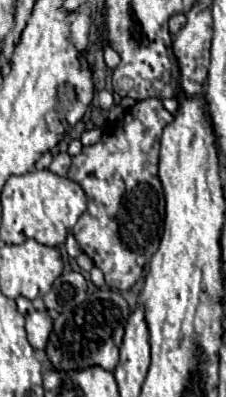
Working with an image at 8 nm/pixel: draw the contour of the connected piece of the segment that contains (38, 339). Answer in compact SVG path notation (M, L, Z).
M34 311L26 317L26 333L28 333L28 341L34 349L46 347L50 329L52 329L52 319L48 317L46 311Z

